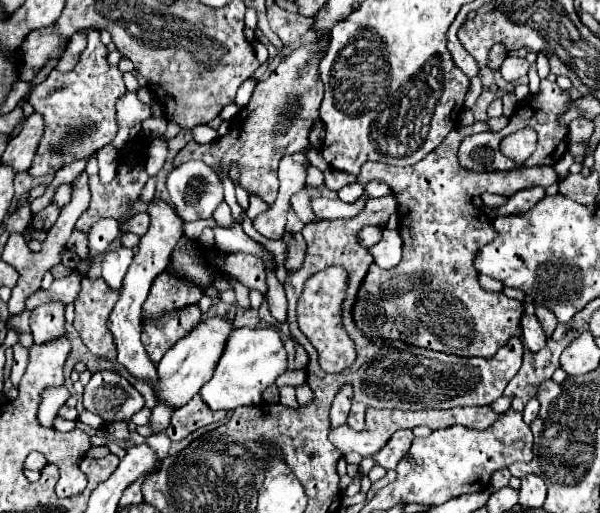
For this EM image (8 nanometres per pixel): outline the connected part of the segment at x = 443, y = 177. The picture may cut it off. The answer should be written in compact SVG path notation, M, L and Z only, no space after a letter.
M473 122L471 126L457 126L445 140L421 162L405 168L387 166L381 162L365 162L361 172L357 174L357 182L363 186L363 180L383 180L397 198L399 208L399 234L403 238L403 258L401 262L391 268L383 270L377 264L371 264L363 286L357 294L357 304L353 310L357 328L367 338L397 338L403 342L411 342L415 346L423 346L429 350L445 352L445 354L459 354L459 356L483 356L491 358L501 346L509 342L513 336L521 336L519 332L519 318L523 316L523 306L519 300L507 298L503 292L485 292L479 286L479 272L473 268L473 260L477 252L489 244L497 232L493 230L493 222L489 216L475 208L473 216L473 196L483 192L503 192L515 194L517 190L541 186L547 188L557 182L557 174L553 168L517 168L511 172L469 172L461 168L457 160L457 148L461 140L469 134L485 132L485 122Z

